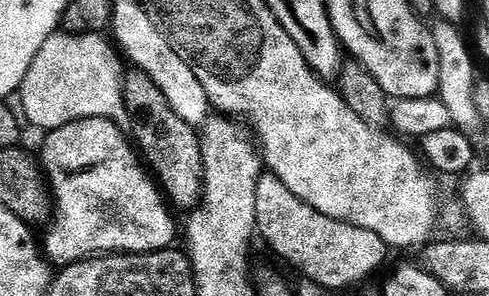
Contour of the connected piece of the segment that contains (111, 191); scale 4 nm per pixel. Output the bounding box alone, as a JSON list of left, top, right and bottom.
[38,119,176,269]

